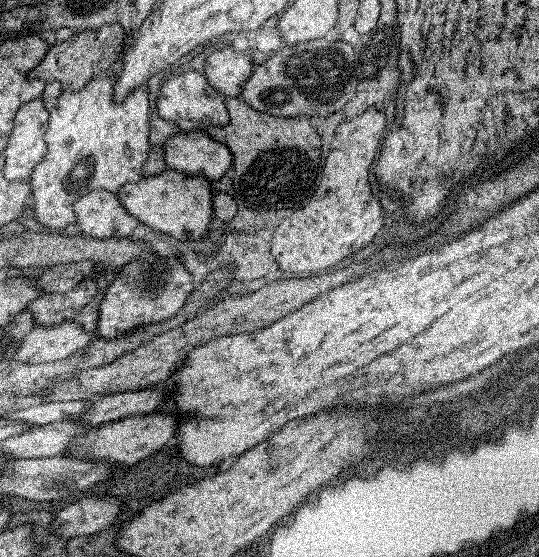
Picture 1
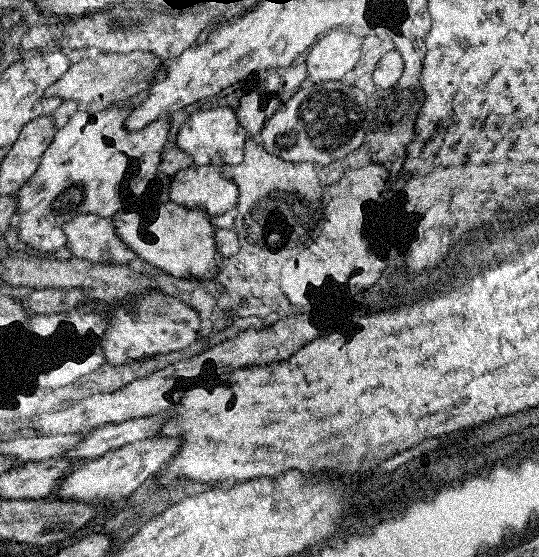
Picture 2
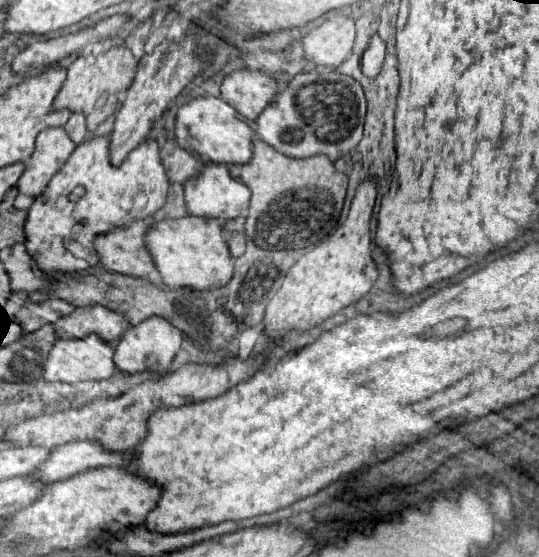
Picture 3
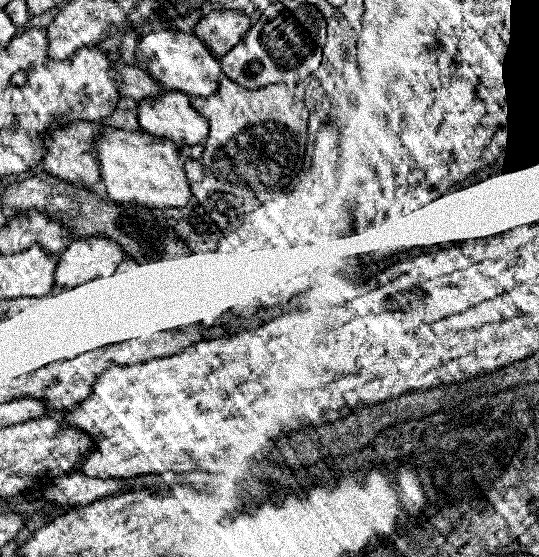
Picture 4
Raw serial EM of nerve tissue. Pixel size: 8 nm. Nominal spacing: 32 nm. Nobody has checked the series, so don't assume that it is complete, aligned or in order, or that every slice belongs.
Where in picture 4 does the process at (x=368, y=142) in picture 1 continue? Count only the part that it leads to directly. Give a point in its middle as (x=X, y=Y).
(x=290, y=233)

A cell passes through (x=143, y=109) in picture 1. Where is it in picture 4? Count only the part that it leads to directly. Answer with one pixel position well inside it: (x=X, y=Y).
(x=52, y=94)

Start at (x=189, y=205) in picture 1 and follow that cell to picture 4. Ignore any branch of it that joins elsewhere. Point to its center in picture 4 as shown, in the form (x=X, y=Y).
(x=142, y=170)

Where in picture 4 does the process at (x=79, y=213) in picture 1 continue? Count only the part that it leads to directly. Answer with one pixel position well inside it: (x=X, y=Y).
(x=68, y=155)

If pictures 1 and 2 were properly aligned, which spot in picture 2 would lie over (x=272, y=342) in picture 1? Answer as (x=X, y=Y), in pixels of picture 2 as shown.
(x=291, y=373)

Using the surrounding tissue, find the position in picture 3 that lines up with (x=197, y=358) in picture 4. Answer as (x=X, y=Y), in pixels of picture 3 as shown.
(x=238, y=401)

